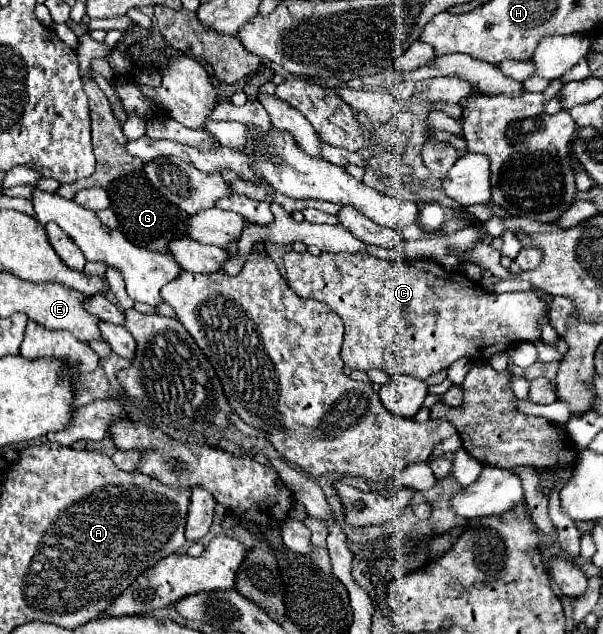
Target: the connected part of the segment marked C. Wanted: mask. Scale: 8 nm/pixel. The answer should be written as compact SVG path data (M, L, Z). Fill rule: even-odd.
M288 252L284 256L284 266L286 266L286 274L288 274L288 286L300 298L318 300L318 302L330 306L342 318L342 322L346 326L344 344L342 344L342 352L340 352L344 364L350 366L352 370L364 370L364 372L370 370L370 368L380 368L380 370L384 370L392 378L400 376L400 374L406 374L406 376L414 376L414 378L422 378L424 380L424 378L428 378L428 376L432 376L432 374L436 374L440 370L446 370L458 358L490 360L494 354L506 352L512 344L518 344L518 342L538 342L542 338L542 324L544 324L546 312L548 312L546 300L536 290L530 290L530 292L510 292L510 294L492 294L492 292L482 290L480 284L476 284L474 280L468 280L464 274L460 278L458 274L448 272L446 268L436 264L434 260L404 260L402 264L394 264L394 262L384 262L380 258L368 256L364 252L322 252L318 256L310 254L310 252L304 252L304 254Z

